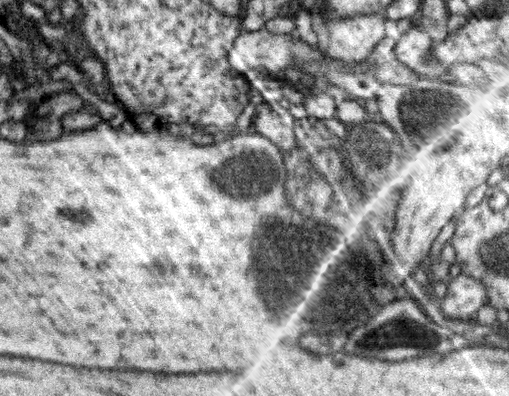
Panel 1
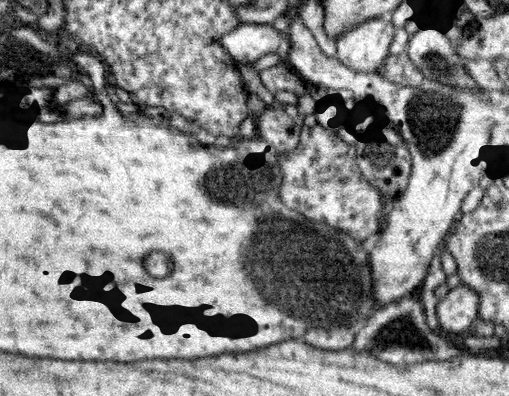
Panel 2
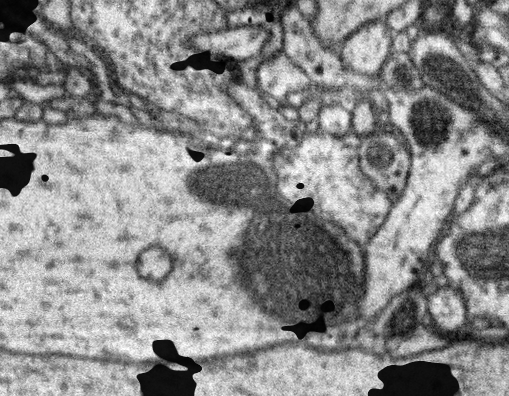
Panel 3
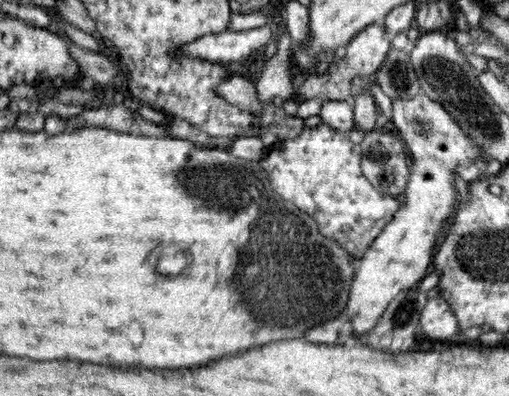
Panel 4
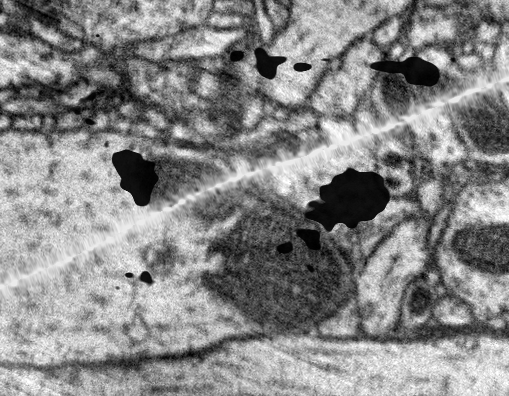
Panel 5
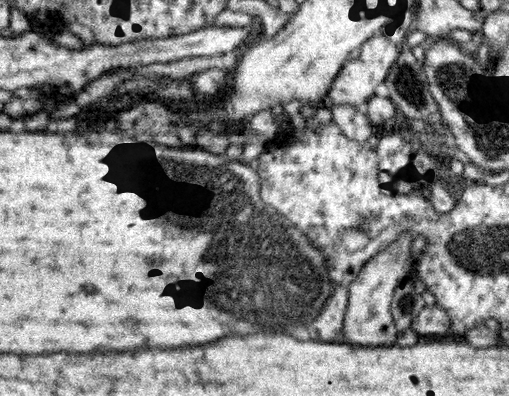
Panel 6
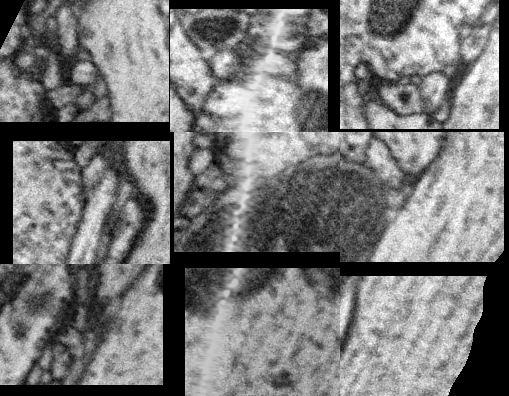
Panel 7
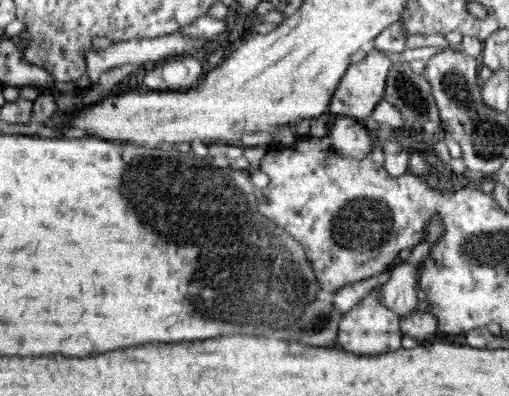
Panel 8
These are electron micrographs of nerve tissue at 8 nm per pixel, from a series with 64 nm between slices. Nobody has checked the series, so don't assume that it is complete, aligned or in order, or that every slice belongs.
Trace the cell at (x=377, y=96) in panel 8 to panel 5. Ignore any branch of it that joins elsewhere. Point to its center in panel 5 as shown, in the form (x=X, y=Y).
(x=338, y=93)

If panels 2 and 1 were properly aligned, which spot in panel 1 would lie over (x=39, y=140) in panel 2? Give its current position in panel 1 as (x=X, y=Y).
(x=27, y=162)

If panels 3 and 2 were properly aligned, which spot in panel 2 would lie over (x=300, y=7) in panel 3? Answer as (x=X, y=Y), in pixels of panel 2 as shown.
(x=300, y=11)

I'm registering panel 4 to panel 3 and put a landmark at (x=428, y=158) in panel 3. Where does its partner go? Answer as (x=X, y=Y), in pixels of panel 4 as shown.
(x=424, y=161)

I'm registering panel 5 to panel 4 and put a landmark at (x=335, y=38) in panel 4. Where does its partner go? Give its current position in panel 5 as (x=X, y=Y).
(x=322, y=43)

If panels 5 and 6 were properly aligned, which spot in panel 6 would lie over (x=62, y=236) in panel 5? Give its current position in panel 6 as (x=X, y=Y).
(x=66, y=230)

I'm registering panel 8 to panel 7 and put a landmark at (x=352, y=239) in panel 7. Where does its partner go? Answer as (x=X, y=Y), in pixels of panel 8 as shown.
(x=255, y=312)

